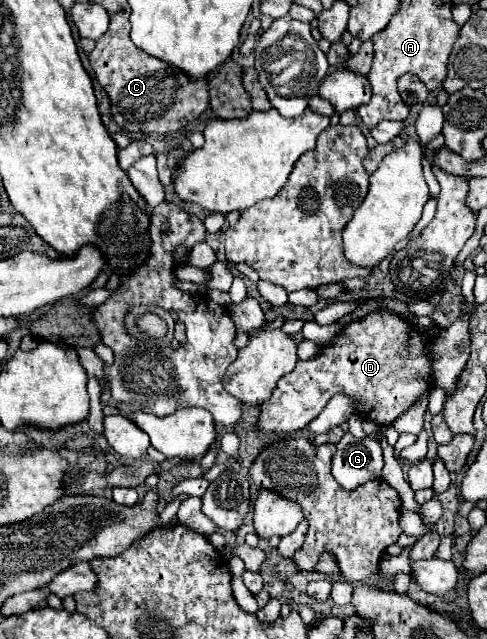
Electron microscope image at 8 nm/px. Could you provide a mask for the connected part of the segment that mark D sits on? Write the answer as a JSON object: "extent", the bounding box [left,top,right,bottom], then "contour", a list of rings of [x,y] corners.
{"extent":[259,311,431,433],"contour":[[[375,311],[343,327],[333,343],[309,361],[297,361],[295,369],[281,377],[271,397],[261,405],[259,429],[263,433],[293,433],[305,429],[335,393],[357,399],[365,419],[391,425],[421,395],[431,391],[431,359],[427,337],[391,311]]]}

